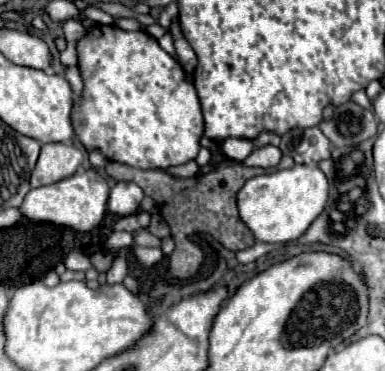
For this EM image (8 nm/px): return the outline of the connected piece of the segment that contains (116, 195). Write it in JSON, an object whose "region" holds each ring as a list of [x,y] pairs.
{"region":[[[117,182],[115,188],[111,188],[111,196],[109,196],[109,210],[113,214],[119,214],[119,216],[129,216],[129,214],[135,214],[139,210],[139,202],[143,200],[143,190],[133,184],[133,182]]]}

